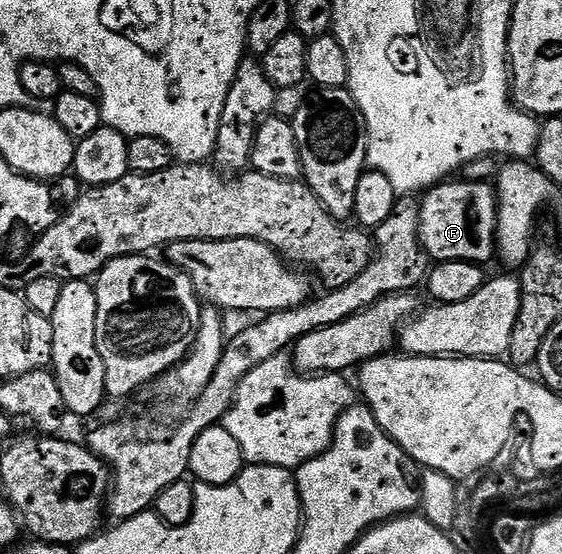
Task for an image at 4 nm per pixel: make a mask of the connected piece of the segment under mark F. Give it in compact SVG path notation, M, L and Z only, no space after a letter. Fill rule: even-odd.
M466 178L440 182L422 197L419 205L419 237L423 249L435 262L469 260L482 265L483 260L496 255L498 217L499 198L490 183Z

